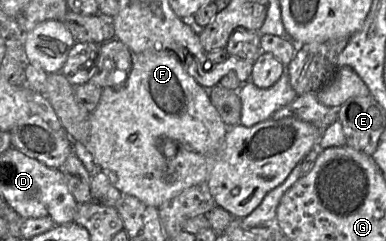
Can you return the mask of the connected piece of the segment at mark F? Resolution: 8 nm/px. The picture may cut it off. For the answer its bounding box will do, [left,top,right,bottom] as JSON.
[89,51,228,208]

